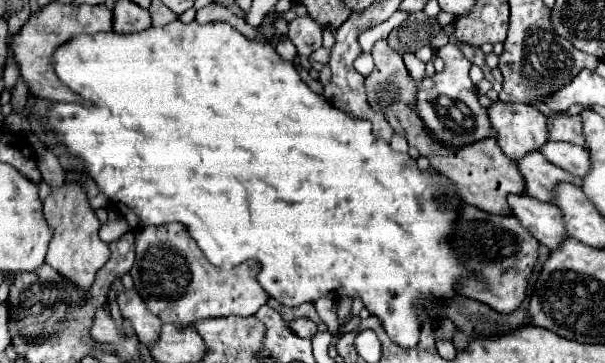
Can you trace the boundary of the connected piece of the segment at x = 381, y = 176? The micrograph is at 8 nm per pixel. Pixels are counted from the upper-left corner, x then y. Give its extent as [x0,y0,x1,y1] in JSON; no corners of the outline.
[47,19,467,347]

